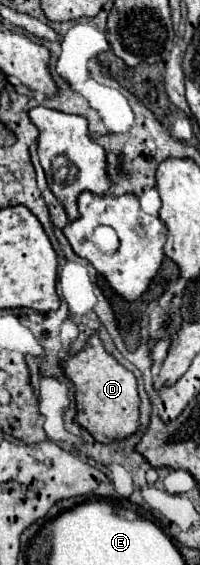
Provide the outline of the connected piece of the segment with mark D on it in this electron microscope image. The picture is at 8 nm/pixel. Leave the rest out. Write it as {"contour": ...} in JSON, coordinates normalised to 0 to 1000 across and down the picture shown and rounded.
{"contour":[[[460,591],[390,627],[320,637],[320,665],[370,680],[380,694],[380,750],[430,758],[470,779],[550,782],[560,775],[630,775],[690,758],[690,690],[680,669],[600,648],[510,612],[500,598]]]}

